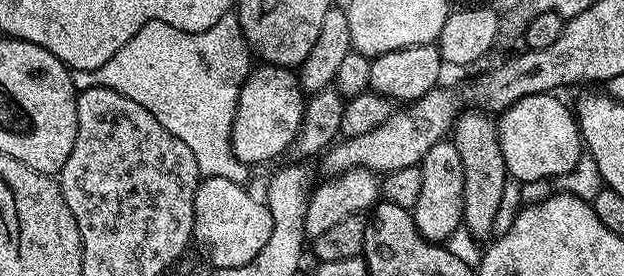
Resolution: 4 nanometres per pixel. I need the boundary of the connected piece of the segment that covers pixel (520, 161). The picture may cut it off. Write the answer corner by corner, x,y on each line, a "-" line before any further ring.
544,92
523,98
515,102
504,112
500,113
496,121
497,133
499,134
499,146
503,150
505,165
510,177
516,180
549,180
562,176
564,172
573,172
583,155
581,131
577,128
574,113
560,100
560,95

